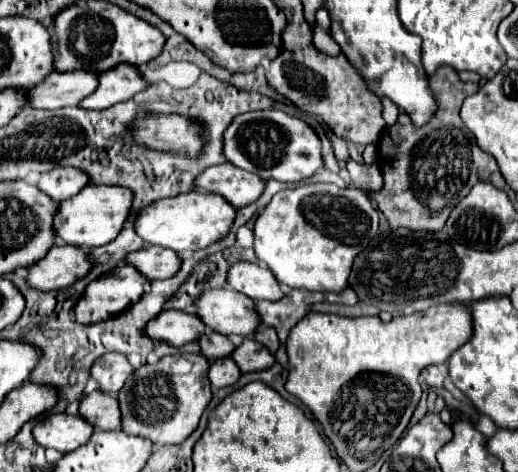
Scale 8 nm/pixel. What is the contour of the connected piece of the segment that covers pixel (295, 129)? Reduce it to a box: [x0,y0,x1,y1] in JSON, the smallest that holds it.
[223,108,323,184]

